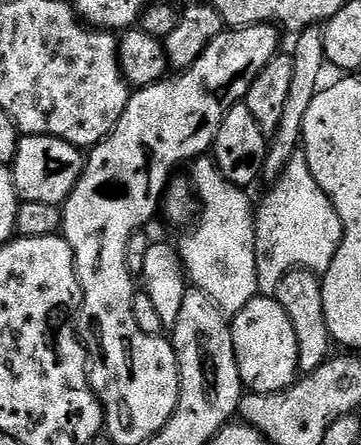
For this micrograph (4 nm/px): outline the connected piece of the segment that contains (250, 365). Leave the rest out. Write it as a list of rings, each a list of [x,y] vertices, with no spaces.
[[[259,294],[244,306],[244,310],[233,313],[230,333],[243,389],[272,394],[292,387],[299,379],[296,329],[292,326],[292,318],[288,318],[288,310],[284,310],[274,296]]]

